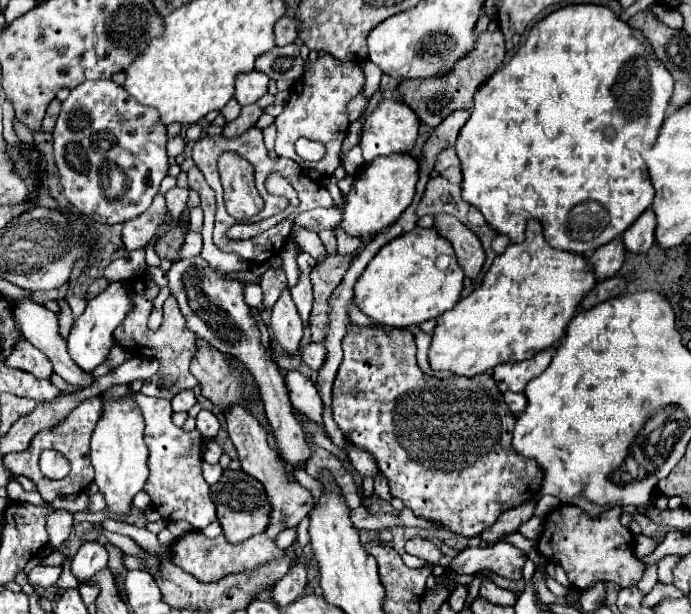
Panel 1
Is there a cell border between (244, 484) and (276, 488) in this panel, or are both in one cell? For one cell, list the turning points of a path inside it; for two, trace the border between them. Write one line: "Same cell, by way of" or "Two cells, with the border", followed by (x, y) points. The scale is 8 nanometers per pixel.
Two cells, with the border (242, 470), (251, 475), (251, 477), (261, 481), (265, 486), (267, 495), (270, 497), (271, 520), (266, 533)

